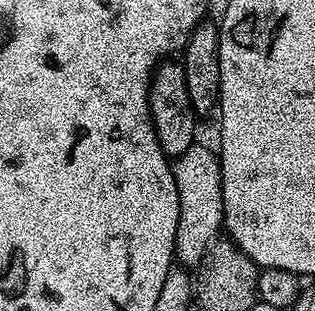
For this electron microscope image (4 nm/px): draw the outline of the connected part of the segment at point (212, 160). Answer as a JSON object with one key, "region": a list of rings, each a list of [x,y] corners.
{"region":[[[195,145],[176,156],[172,163],[172,170],[176,181],[176,193],[180,193],[180,221],[176,229],[174,254],[183,268],[194,269],[197,268],[211,244],[219,238],[224,227],[222,164],[215,152],[213,155],[208,148]]]}

